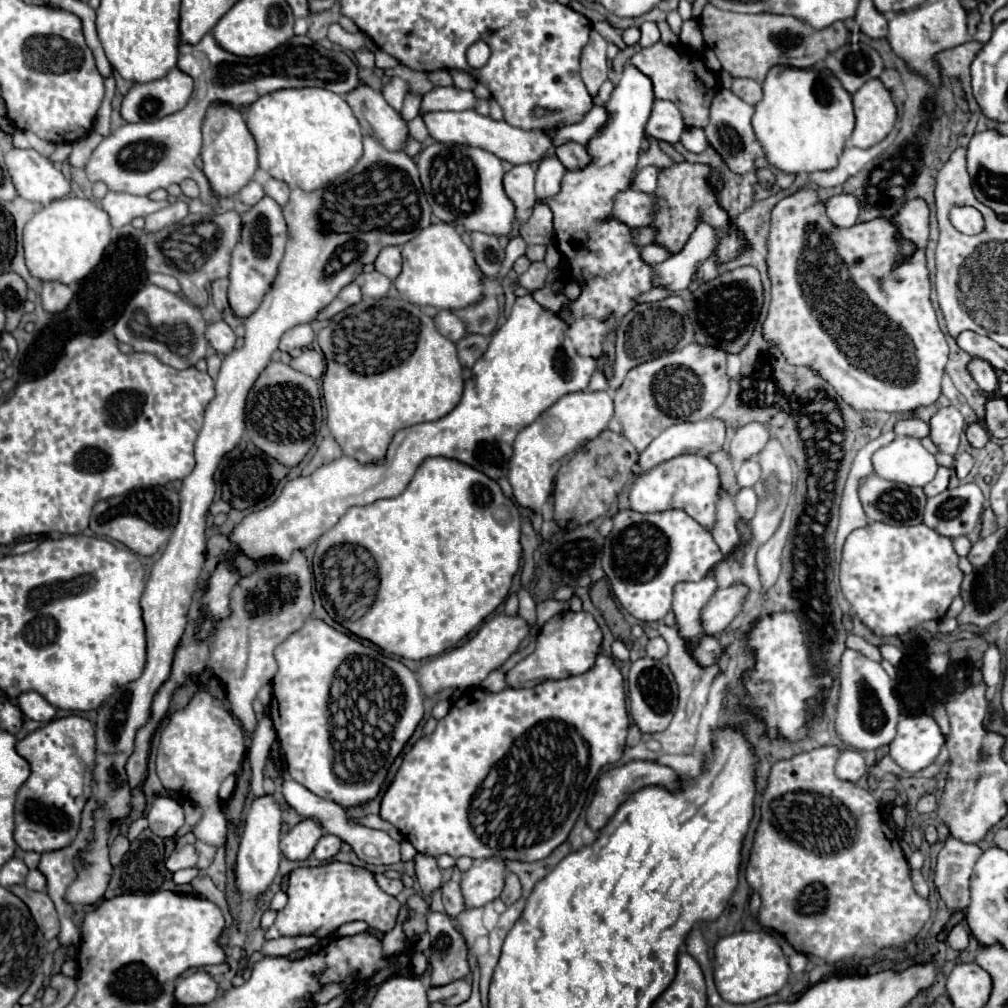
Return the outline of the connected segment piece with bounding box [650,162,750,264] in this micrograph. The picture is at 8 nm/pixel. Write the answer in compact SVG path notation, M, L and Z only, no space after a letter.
M678 162L668 168L662 168L654 192L656 194L654 198L658 198L658 214L656 214L656 222L652 222L650 226L656 230L654 242L664 246L670 254L678 254L678 250L686 246L690 234L694 232L694 226L698 226L698 218L706 218L706 222L710 222L710 226L714 226L714 232L718 234L718 246L714 248L716 262L724 264L738 258L742 252L750 250L750 242L744 238L742 230L732 228L728 212L718 204L718 196L724 186L722 178L716 184L712 184L710 176L712 176L712 168L708 164Z

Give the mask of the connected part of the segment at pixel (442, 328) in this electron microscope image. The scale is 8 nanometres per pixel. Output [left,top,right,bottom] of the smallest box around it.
[434,310,466,342]

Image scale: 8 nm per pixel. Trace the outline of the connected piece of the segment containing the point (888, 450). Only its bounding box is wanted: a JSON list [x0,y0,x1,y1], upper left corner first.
[874,436,938,486]

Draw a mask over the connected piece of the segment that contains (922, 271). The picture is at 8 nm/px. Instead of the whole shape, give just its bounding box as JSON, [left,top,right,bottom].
[764,188,948,412]

